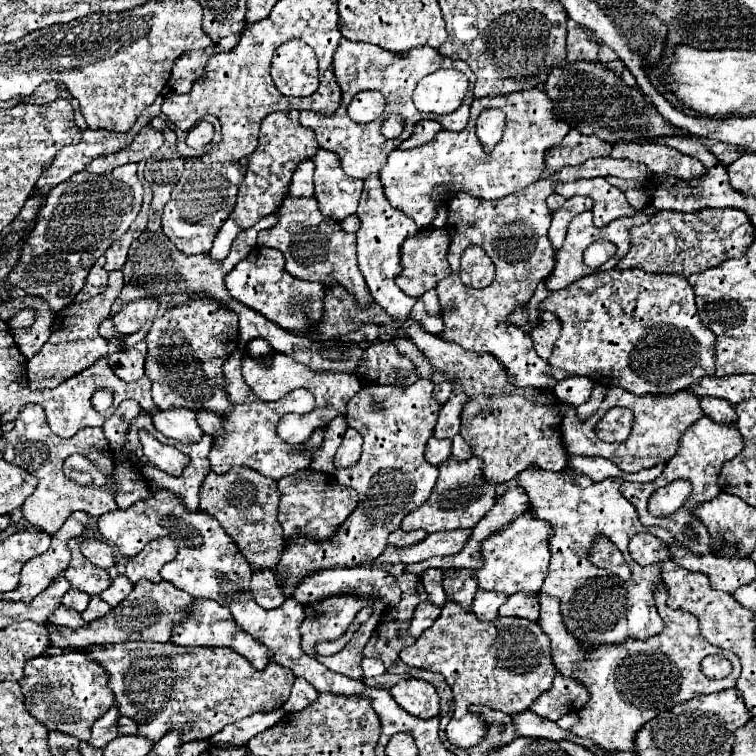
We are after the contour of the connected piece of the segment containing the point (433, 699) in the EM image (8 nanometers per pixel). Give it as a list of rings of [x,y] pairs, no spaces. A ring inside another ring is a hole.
[[[406,678],[390,688],[394,700],[412,716],[432,718],[438,716],[438,694],[436,688],[426,680]]]

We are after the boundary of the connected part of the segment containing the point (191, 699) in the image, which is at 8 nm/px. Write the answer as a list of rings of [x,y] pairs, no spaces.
[[[130,642],[112,646],[86,648],[106,666],[110,688],[116,696],[122,716],[138,722],[140,736],[154,742],[160,740],[172,726],[192,724],[186,742],[206,740],[224,726],[238,722],[256,712],[272,712],[280,708],[288,696],[295,676],[291,670],[268,662],[264,670],[256,670],[244,656],[232,648],[208,646],[178,646],[174,642]]]

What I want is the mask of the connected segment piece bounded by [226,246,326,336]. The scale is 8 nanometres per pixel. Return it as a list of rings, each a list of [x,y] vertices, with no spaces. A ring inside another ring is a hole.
[[[256,246],[244,260],[240,260],[234,270],[226,276],[226,288],[244,306],[260,312],[270,322],[284,330],[306,336],[320,326],[324,316],[324,296],[326,288],[320,282],[298,280],[284,268],[284,256],[276,248]]]

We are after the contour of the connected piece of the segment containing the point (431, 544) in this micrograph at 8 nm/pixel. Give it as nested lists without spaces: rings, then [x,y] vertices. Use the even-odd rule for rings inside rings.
[[[452,530],[452,532],[434,532],[428,534],[422,542],[412,546],[386,546],[386,550],[372,560],[372,568],[380,568],[382,564],[412,564],[420,560],[428,560],[432,556],[448,556],[462,550],[464,542],[470,538],[470,530]]]

